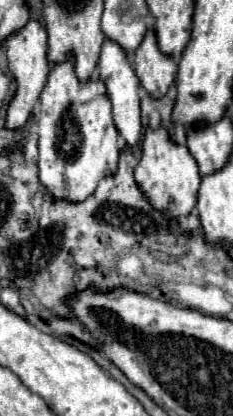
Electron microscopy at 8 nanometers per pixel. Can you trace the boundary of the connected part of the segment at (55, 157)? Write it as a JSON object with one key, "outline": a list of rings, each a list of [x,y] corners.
{"outline":[[[73,55],[63,63],[55,63],[49,71],[47,85],[41,91],[37,105],[37,123],[39,123],[39,179],[51,191],[53,197],[63,197],[71,201],[83,201],[91,195],[103,173],[115,173],[119,157],[119,131],[113,123],[111,101],[107,99],[107,87],[101,79],[79,81],[73,67]]]}

